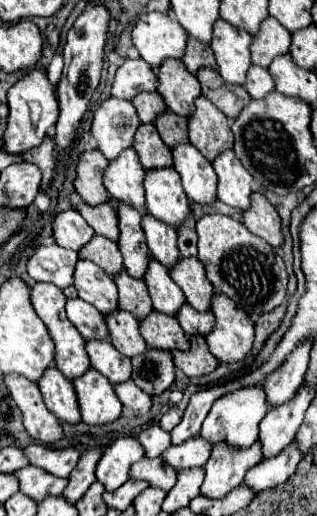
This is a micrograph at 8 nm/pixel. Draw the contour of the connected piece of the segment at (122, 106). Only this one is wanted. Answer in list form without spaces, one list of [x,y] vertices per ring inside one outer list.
[[[105,99],[91,121],[91,135],[97,141],[97,149],[107,157],[115,159],[121,149],[133,145],[133,135],[139,127],[135,107],[125,99]]]

